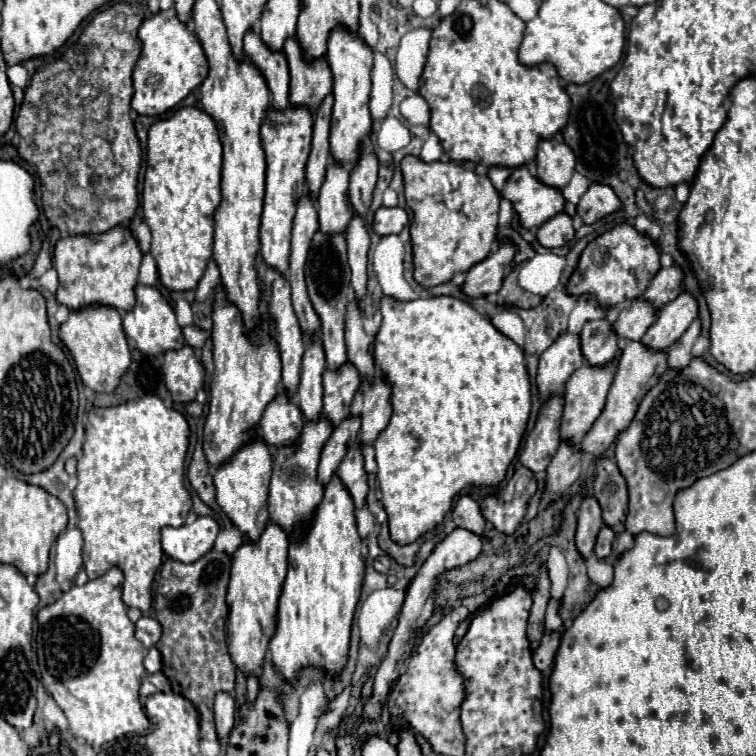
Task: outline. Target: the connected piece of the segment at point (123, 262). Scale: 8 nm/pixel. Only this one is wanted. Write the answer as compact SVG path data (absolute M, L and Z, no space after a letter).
M114 226L102 234L78 234L64 236L54 246L54 268L60 284L56 298L60 304L76 310L88 304L104 304L122 310L130 310L134 298L134 286L138 282L142 252L128 226Z

